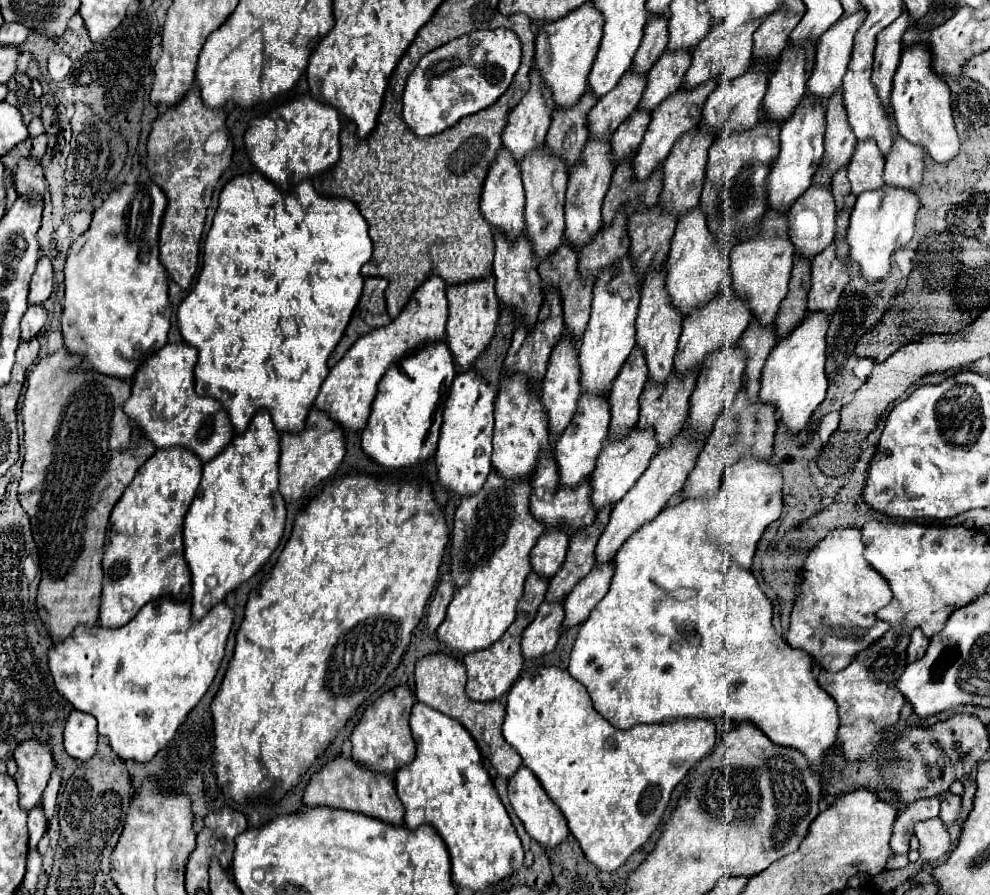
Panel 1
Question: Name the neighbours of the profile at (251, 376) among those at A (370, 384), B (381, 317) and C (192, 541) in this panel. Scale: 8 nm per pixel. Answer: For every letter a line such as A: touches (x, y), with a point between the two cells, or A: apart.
A: touches (320, 386)
B: touches (351, 315)
C: touches (271, 420)

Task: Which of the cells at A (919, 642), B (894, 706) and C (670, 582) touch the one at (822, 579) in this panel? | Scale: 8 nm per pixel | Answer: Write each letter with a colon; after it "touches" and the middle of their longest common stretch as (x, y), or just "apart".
A: apart
B: touches (855, 657)
C: touches (798, 648)

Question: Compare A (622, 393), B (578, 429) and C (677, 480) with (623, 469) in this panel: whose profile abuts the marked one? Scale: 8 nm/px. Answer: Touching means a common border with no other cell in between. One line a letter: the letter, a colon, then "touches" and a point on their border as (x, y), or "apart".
A: touches (625, 435)
B: touches (598, 456)
C: touches (635, 481)

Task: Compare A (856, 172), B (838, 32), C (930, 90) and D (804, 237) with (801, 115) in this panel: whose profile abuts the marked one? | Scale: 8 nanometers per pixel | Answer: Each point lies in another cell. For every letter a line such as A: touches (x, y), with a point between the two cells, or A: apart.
A: apart
B: touches (814, 97)
C: apart
D: touches (800, 195)

